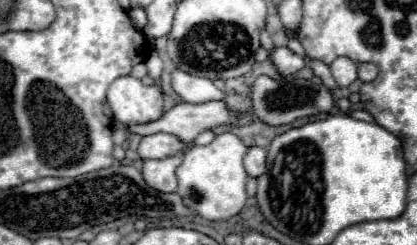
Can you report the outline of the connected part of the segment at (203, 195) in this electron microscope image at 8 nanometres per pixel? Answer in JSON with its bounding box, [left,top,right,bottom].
[177,133,247,221]

